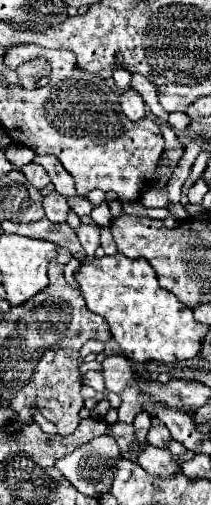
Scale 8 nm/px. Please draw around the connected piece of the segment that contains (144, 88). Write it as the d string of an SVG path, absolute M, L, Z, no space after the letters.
M136 73L136 75L132 75L132 79L130 79L130 87L142 95L144 103L150 107L150 111L154 113L154 117L156 117L162 125L168 125L168 113L166 113L166 111L162 109L162 105L158 103L158 95L156 95L154 85L152 85L144 75L138 75L138 73Z

